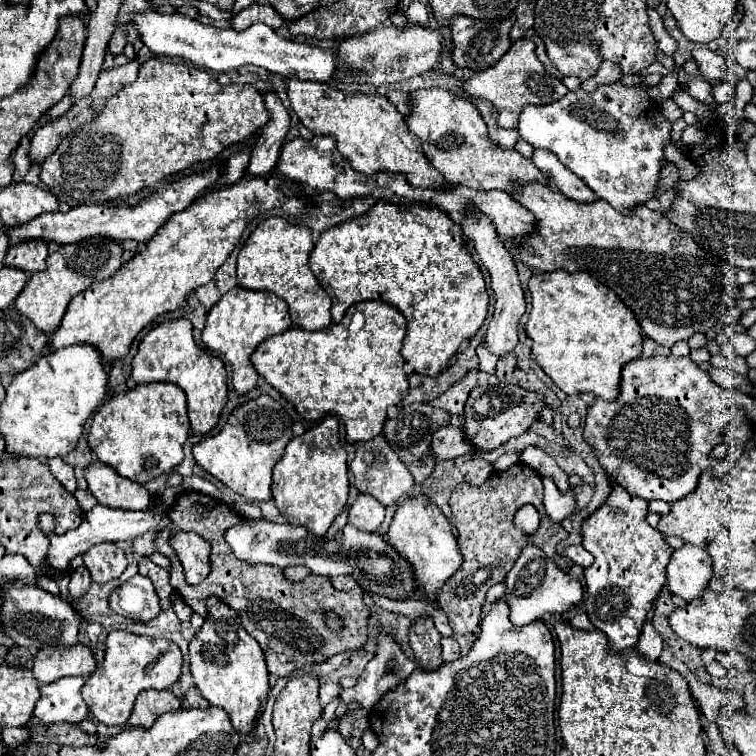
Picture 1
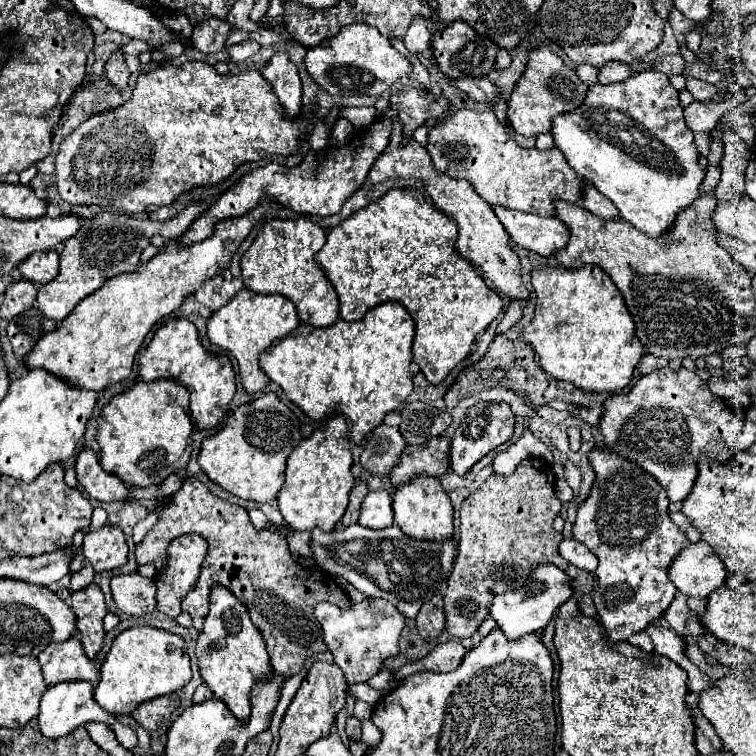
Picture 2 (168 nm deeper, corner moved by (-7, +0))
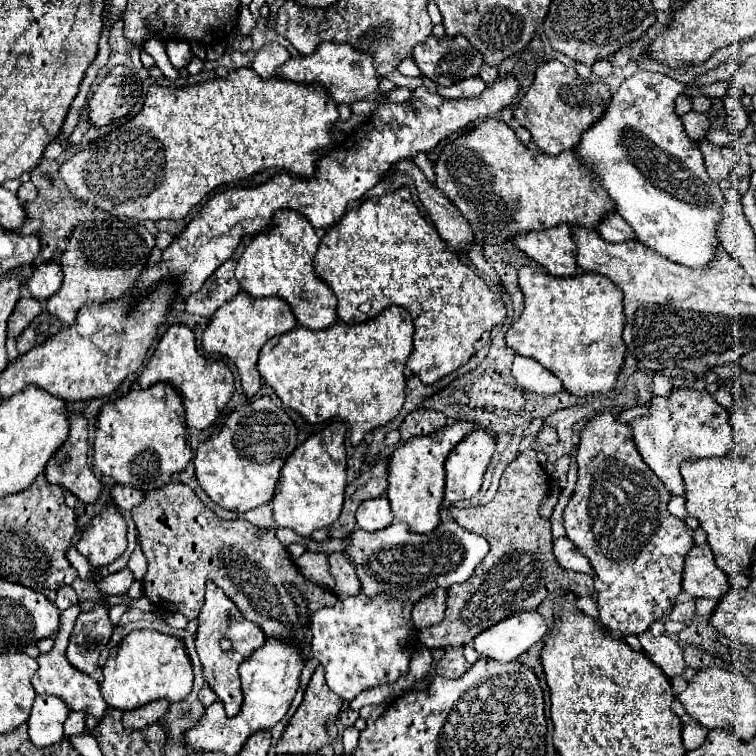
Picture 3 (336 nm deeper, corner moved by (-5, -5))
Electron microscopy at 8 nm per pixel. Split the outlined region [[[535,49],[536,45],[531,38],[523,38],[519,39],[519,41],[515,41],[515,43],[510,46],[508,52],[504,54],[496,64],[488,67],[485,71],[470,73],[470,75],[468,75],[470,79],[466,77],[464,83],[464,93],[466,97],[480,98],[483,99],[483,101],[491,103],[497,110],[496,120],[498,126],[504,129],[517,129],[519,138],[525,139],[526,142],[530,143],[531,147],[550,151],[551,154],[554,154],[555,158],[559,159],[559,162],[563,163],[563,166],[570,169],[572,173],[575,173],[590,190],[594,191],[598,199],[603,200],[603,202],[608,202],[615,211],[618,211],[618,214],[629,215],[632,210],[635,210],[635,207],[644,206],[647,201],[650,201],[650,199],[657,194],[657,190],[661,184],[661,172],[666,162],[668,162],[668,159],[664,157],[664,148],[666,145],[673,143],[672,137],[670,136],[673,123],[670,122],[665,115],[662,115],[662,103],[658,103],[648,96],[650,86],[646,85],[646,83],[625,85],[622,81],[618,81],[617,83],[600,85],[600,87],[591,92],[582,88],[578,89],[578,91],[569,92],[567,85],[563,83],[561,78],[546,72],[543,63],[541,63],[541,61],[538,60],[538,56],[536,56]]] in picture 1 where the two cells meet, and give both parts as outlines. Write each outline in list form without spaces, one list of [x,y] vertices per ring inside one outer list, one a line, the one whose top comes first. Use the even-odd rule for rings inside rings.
[[[531,38],[515,41],[510,49],[496,64],[485,71],[470,73],[470,79],[466,77],[464,93],[466,97],[480,98],[491,103],[497,110],[496,120],[498,126],[504,129],[517,129],[519,117],[524,107],[532,105],[548,105],[562,99],[569,90],[561,78],[546,72],[546,69],[538,60],[535,53],[536,45]]]
[[[618,81],[617,83],[600,85],[600,87],[591,92],[580,88],[578,91],[569,92],[562,99],[559,99],[559,101],[554,101],[554,103],[548,105],[526,106],[519,117],[519,127],[517,127],[519,138],[525,139],[526,142],[530,143],[531,147],[550,151],[551,154],[554,154],[555,158],[559,159],[559,162],[563,163],[563,166],[570,169],[572,173],[575,173],[590,190],[594,191],[598,199],[608,202],[615,211],[618,211],[618,214],[629,215],[632,210],[635,210],[635,207],[644,206],[647,201],[650,201],[650,199],[656,196],[661,184],[661,172],[666,162],[668,162],[668,159],[664,157],[664,148],[666,145],[673,143],[672,137],[670,136],[673,123],[665,115],[662,115],[662,103],[658,103],[648,96],[649,89],[650,86],[646,85],[646,83],[625,85],[622,81]]]

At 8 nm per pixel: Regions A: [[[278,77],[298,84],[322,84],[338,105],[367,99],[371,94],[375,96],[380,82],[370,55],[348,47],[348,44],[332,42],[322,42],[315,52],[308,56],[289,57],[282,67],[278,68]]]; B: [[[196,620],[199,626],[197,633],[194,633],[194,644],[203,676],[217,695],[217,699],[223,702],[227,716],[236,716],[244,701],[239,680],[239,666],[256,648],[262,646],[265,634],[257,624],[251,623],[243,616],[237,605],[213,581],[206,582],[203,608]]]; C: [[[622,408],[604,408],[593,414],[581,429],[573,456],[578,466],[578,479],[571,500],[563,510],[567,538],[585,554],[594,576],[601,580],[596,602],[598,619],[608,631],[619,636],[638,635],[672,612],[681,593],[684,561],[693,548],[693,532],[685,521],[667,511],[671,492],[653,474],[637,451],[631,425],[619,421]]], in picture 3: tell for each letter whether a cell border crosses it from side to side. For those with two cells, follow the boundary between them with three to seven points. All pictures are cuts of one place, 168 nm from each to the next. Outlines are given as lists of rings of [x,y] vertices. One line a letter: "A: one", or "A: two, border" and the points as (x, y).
A: one
B: one
C: one

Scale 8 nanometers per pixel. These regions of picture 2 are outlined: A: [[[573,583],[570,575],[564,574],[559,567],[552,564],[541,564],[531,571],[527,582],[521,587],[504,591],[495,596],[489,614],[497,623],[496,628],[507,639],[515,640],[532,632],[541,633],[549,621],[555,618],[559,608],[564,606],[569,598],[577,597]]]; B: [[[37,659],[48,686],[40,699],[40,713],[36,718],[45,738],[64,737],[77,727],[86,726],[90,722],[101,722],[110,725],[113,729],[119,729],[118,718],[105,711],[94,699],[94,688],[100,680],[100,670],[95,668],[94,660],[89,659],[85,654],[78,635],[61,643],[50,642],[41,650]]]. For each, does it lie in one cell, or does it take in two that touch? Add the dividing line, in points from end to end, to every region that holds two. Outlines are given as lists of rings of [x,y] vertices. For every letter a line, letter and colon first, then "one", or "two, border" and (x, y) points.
A: one
B: two, border (48, 686), (57, 682), (75, 679), (90, 681), (95, 686)

